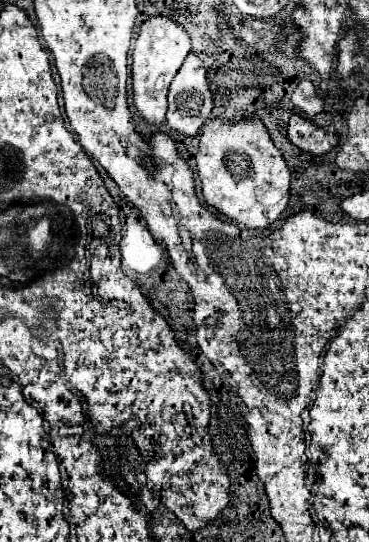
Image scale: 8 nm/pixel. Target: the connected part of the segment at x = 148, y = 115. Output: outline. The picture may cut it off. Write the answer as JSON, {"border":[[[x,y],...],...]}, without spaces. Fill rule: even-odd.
{"border":[[[150,16],[142,26],[132,54],[132,90],[134,106],[148,122],[162,124],[166,116],[166,94],[172,78],[190,52],[188,32],[170,16]]]}

